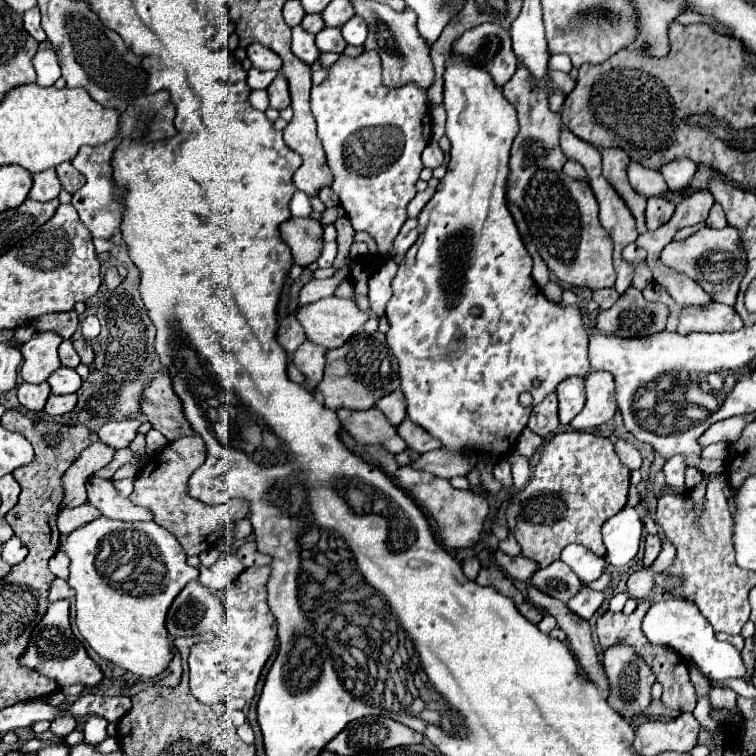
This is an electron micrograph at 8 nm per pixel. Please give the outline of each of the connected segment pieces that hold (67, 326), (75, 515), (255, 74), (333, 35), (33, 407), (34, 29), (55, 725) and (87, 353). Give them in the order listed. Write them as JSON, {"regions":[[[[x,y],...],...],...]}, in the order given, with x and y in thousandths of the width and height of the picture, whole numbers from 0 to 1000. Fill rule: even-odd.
{"regions":[[[[91,411],[91,414],[65,414],[65,417],[57,417],[54,422],[44,425],[49,438],[73,438],[83,448],[91,448],[99,440],[102,427],[104,427],[104,419],[102,419],[99,411]]],[[[110,665],[99,673],[83,673],[75,684],[75,697],[81,702],[81,708],[89,708],[94,705],[97,700],[102,697],[110,697],[112,692],[128,687],[134,681],[134,676],[128,676],[128,671],[118,668],[118,665]]],[[[332,91],[327,99],[327,112],[332,118],[353,118],[356,110],[366,102],[366,94],[343,94],[343,91]]],[[[433,36],[419,44],[417,54],[419,54],[419,65],[425,70],[448,70],[451,73],[459,60],[456,52],[451,49],[451,38],[433,38]]],[[[28,507],[22,512],[22,528],[38,544],[57,544],[62,525],[65,525],[65,507],[52,507],[52,509]]],[[[44,9],[44,12],[38,12],[38,15],[30,17],[30,33],[33,33],[36,44],[38,44],[41,49],[46,49],[52,57],[57,57],[62,49],[60,49],[60,41],[54,38],[52,28],[54,28],[54,25],[52,25],[52,9]]],[[[85,946],[81,948],[75,948],[75,951],[70,951],[67,954],[67,970],[73,970],[73,972],[78,972],[78,975],[86,975],[86,972],[91,972],[94,967],[101,963],[101,952],[98,948]]],[[[102,448],[102,451],[97,451],[97,456],[99,456],[99,464],[102,464],[104,472],[107,472],[107,480],[110,480],[110,483],[120,483],[123,475],[126,475],[126,467],[123,467],[120,456],[118,456],[112,448]]]]}

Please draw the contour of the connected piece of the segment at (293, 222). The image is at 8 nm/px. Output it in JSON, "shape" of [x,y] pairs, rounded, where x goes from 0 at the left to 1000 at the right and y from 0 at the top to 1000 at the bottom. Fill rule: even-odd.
{"shape":[[[385,287],[369,300],[372,316],[382,324],[385,340],[393,351],[406,353],[419,345],[427,324],[427,300],[417,290],[406,287]]]}

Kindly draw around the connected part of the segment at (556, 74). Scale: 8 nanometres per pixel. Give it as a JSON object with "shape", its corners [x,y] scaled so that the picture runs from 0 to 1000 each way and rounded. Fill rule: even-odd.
{"shape":[[[726,94],[724,97],[724,107],[726,107],[726,112],[729,112],[731,120],[753,123],[761,115],[761,107],[750,97],[742,97],[742,94]]]}

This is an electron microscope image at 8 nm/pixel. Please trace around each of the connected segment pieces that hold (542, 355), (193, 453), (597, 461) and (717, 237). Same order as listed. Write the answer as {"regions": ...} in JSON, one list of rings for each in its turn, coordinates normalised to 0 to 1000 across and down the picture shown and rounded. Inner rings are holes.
{"regions":[[[[594,75],[591,78],[591,91],[589,91],[589,131],[586,139],[591,144],[591,181],[597,187],[597,213],[591,218],[591,231],[581,239],[575,258],[567,263],[567,269],[560,274],[560,279],[554,282],[552,292],[554,292],[554,308],[557,316],[536,335],[536,343],[528,348],[528,358],[520,369],[520,393],[512,401],[512,411],[509,419],[515,422],[515,440],[512,440],[512,454],[520,464],[520,470],[525,472],[525,483],[528,483],[528,501],[530,501],[530,515],[538,530],[538,552],[557,562],[567,575],[573,575],[575,581],[581,581],[586,586],[589,597],[615,597],[615,599],[636,599],[644,604],[652,604],[655,610],[663,604],[671,604],[673,599],[679,599],[679,594],[684,591],[684,581],[692,573],[692,567],[697,565],[700,549],[702,549],[702,538],[692,538],[687,533],[687,522],[689,520],[702,520],[705,522],[705,536],[716,533],[729,517],[734,517],[734,512],[747,504],[750,499],[758,496],[776,496],[782,483],[779,483],[779,462],[776,462],[776,438],[769,422],[769,409],[766,403],[750,403],[747,409],[739,406],[739,401],[729,401],[721,396],[721,390],[716,388],[716,382],[708,377],[705,366],[702,366],[702,353],[705,353],[705,343],[702,337],[694,332],[694,324],[689,319],[689,311],[684,306],[684,298],[679,295],[679,287],[673,282],[671,274],[671,234],[673,234],[673,200],[676,200],[676,189],[687,173],[687,163],[684,163],[684,147],[676,136],[671,136],[671,131],[665,128],[663,118],[652,110],[652,104],[634,89],[623,86],[618,78],[602,78]],[[634,406],[636,417],[626,417],[623,409]],[[705,501],[716,501],[716,512],[705,512]]],[[[263,575],[242,578],[224,586],[213,599],[200,604],[200,610],[184,623],[179,634],[179,647],[171,655],[171,663],[194,671],[202,679],[202,689],[226,702],[247,734],[263,734],[266,729],[279,726],[295,713],[295,705],[306,697],[308,689],[329,681],[329,663],[308,660],[298,668],[271,668],[263,660],[255,660],[247,652],[247,636],[255,620],[271,612],[274,594]]],[[[750,570],[731,575],[710,610],[705,631],[692,644],[692,649],[681,652],[671,671],[671,694],[689,721],[689,734],[710,742],[713,750],[724,750],[734,739],[747,721],[769,718],[787,734],[800,734],[800,721],[795,713],[798,692],[816,681],[829,665],[832,647],[832,620],[819,610],[813,599],[813,589],[803,578],[790,578],[784,573],[771,570]]],[[[959,300],[959,303],[927,303],[919,311],[909,313],[906,319],[888,319],[877,332],[874,332],[874,348],[880,348],[882,353],[911,364],[917,372],[922,372],[935,390],[948,398],[948,401],[959,401],[959,403],[970,403],[975,385],[978,385],[978,374],[985,364],[988,356],[988,340],[985,332],[980,329],[980,316],[975,303],[970,300]]]]}

